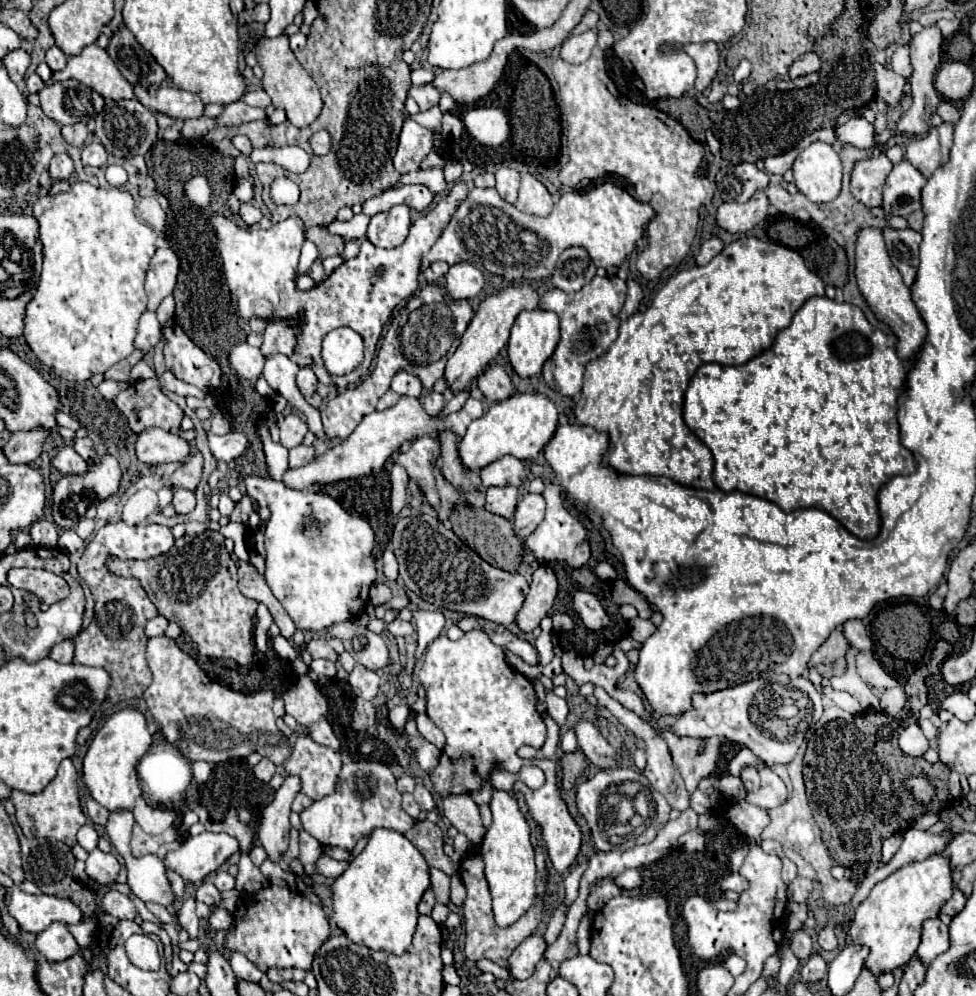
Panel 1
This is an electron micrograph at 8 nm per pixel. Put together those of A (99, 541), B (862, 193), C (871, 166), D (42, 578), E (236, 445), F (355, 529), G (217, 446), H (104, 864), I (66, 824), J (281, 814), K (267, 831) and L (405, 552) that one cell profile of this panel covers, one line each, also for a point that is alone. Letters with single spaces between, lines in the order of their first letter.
A
B C
D
E G
F
H
I
J K
L

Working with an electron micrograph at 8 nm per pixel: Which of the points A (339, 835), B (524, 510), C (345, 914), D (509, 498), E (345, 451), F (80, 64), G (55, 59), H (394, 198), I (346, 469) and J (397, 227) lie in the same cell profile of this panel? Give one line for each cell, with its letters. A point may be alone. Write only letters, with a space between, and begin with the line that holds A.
A
B
C
D
E I
F
G
H
J

